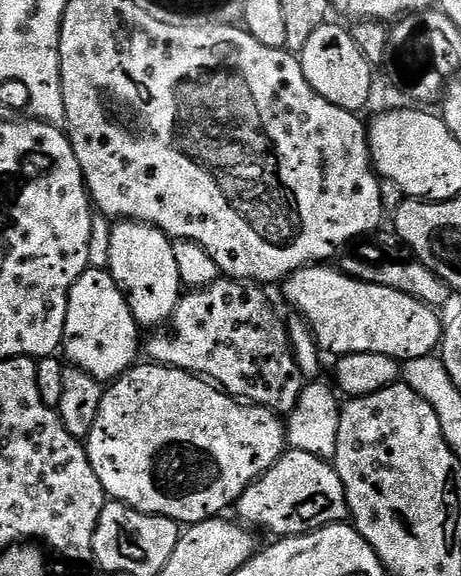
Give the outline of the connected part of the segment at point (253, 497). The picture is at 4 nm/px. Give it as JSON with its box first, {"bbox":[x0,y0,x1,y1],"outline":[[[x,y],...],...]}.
{"bbox":[236,450,350,537],"outline":[[[287,450],[244,493],[238,498],[236,504],[237,518],[243,524],[251,528],[259,529],[263,527],[266,531],[271,531],[274,537],[289,537],[292,535],[307,535],[313,531],[319,531],[321,527],[330,527],[334,523],[345,523],[350,519],[350,506],[344,493],[344,485],[336,473],[333,462],[312,456],[310,453]]]}

